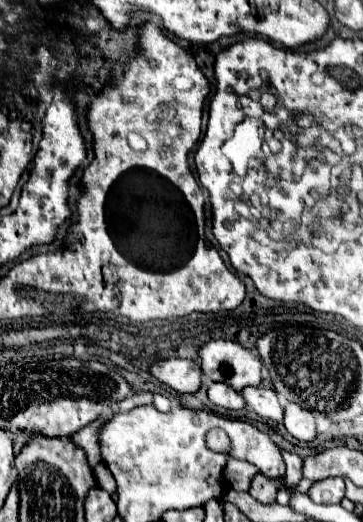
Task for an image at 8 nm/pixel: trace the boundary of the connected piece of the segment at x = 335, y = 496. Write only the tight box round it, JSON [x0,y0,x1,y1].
[309,477,345,505]

